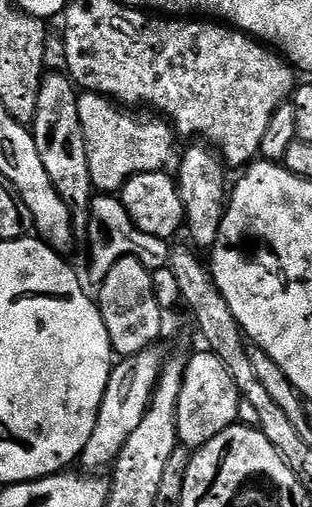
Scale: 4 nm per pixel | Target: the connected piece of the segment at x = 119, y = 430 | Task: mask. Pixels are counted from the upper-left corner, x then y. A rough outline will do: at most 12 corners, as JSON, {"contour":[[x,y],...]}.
{"contour":[[164,356],[119,359],[80,464],[109,469],[150,405]]}

